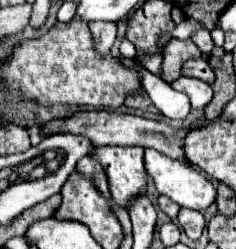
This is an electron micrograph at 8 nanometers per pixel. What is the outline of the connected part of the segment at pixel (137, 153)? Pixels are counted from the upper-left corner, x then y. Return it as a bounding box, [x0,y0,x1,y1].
[91,146,147,208]

